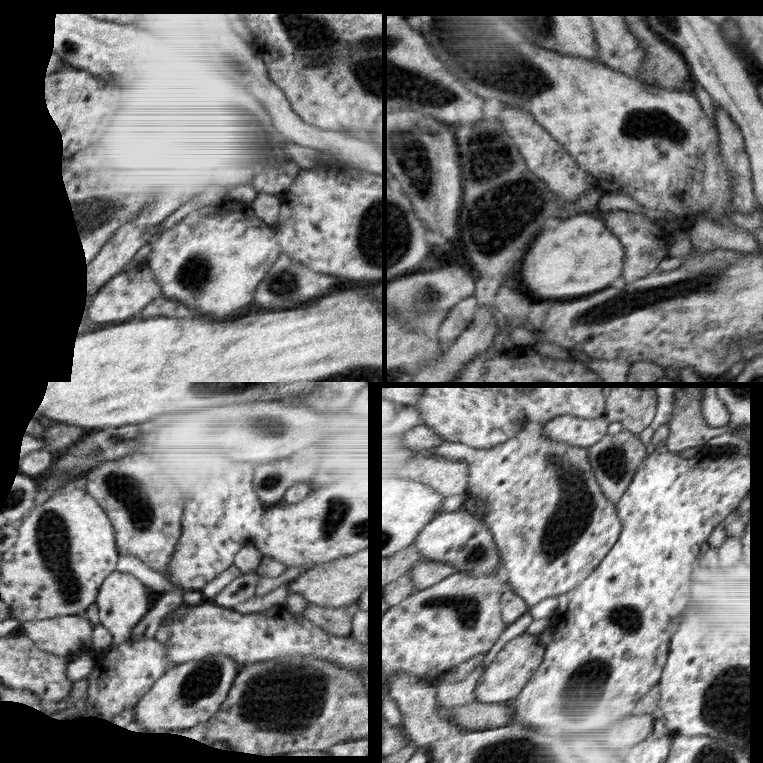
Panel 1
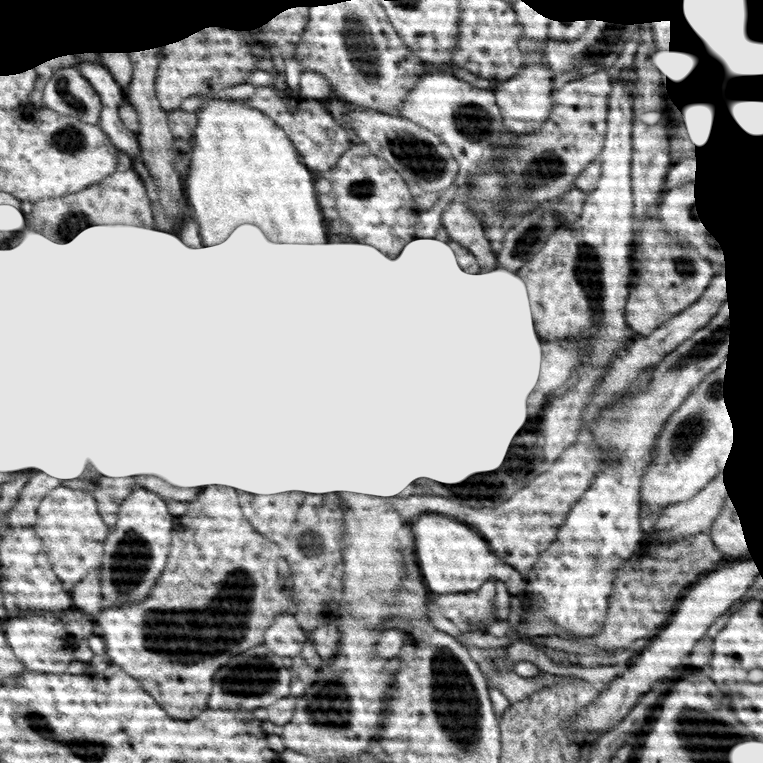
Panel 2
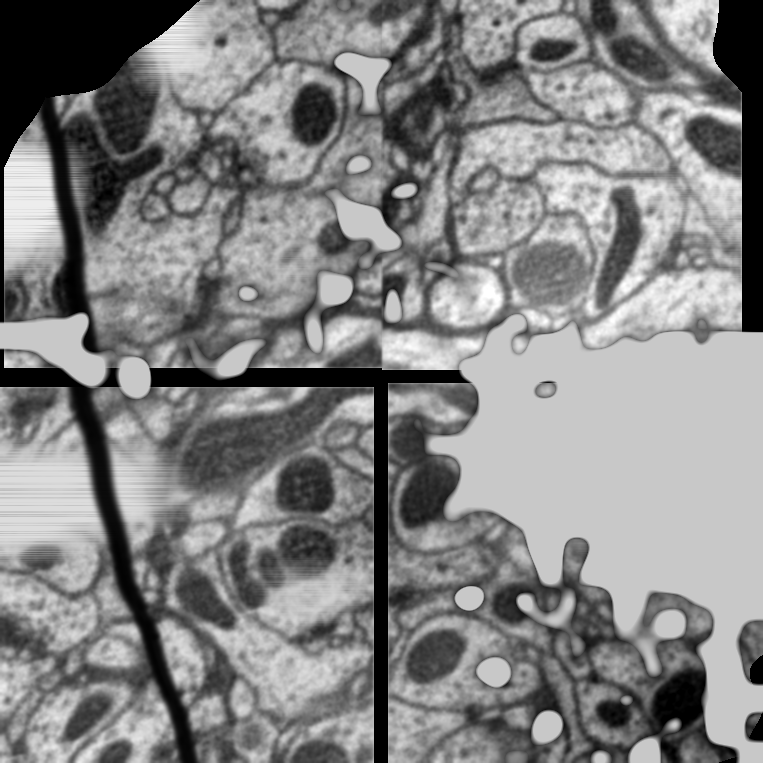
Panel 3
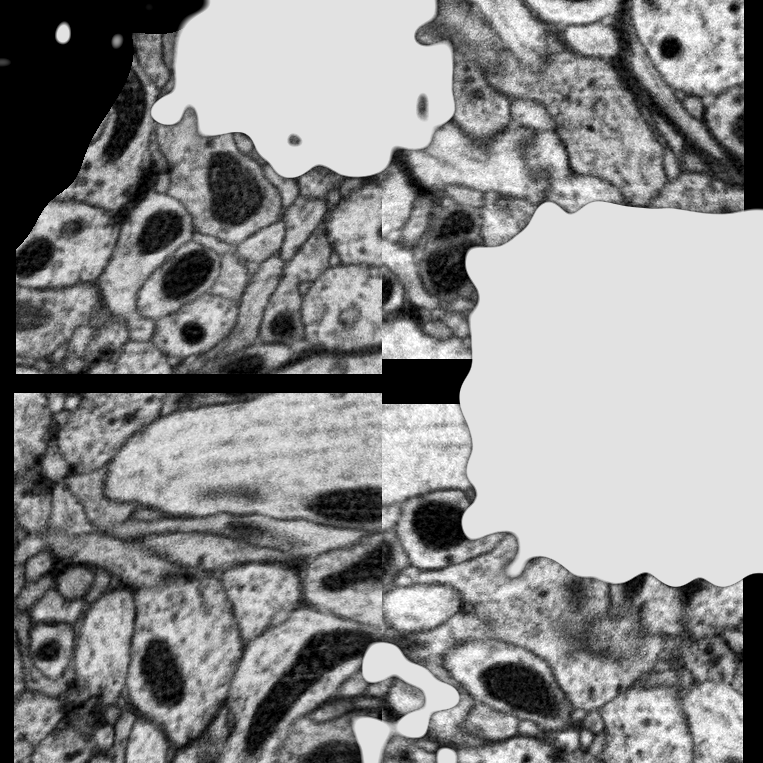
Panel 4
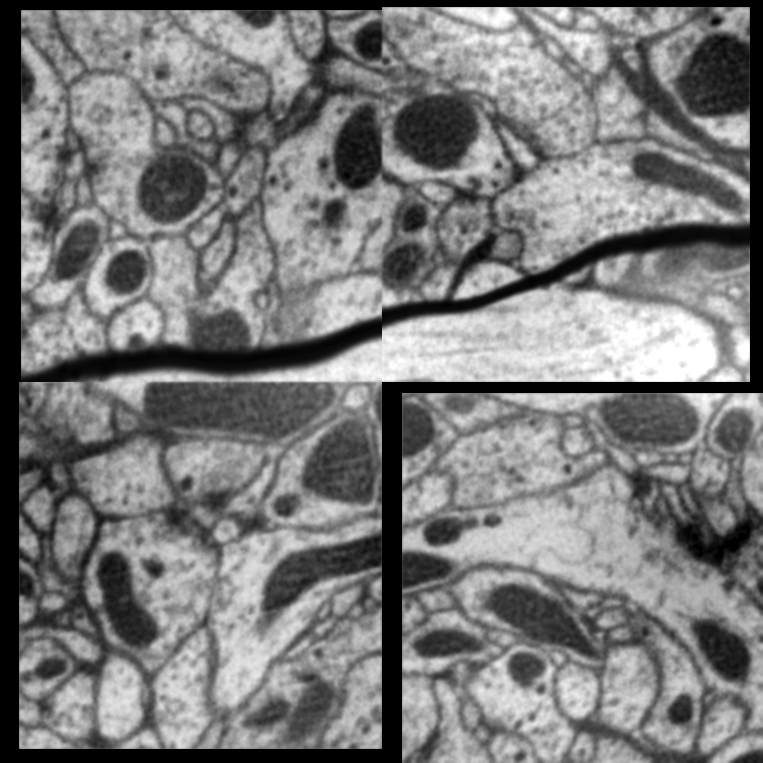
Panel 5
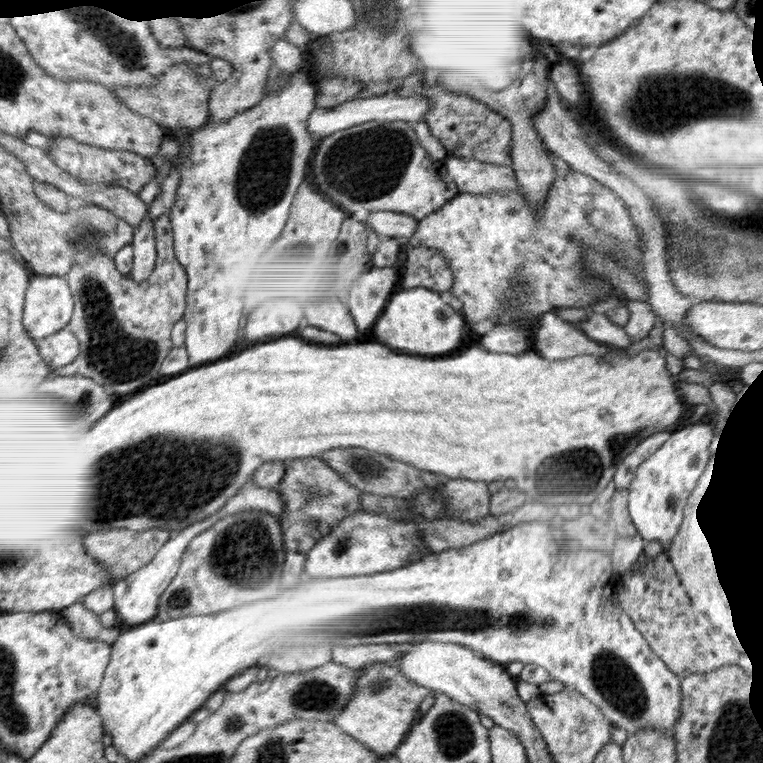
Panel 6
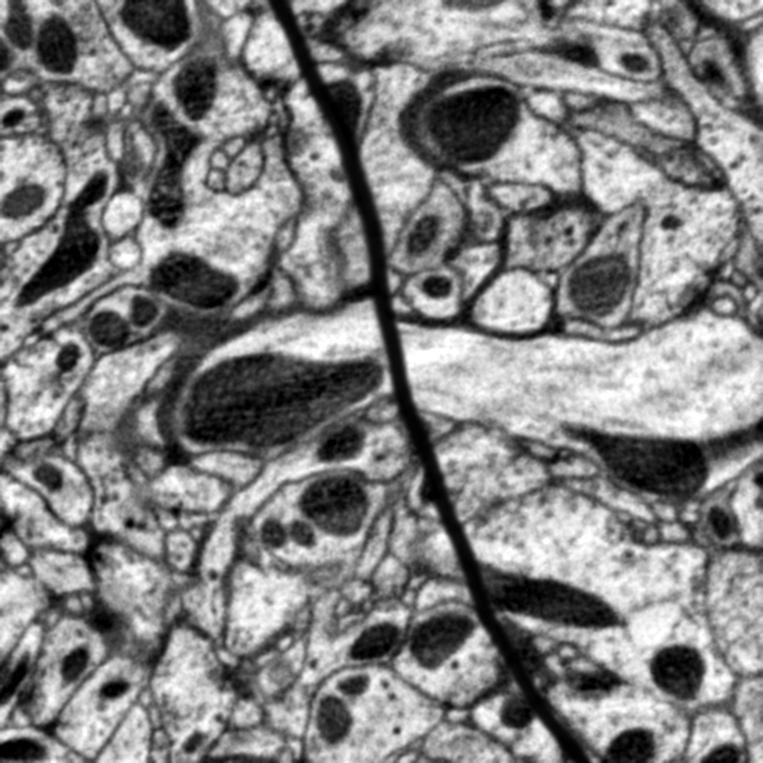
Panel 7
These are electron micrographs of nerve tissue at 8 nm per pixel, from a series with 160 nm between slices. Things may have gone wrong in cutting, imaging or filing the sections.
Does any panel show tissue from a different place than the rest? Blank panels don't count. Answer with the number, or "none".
none

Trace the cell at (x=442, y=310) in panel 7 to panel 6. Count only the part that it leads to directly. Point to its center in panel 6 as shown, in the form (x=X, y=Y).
(x=334, y=315)

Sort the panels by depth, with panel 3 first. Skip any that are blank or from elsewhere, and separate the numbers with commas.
3, 7, 6, 5, 4, 2, 1

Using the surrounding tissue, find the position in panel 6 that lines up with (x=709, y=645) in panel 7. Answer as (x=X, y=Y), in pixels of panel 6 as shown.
(x=635, y=637)

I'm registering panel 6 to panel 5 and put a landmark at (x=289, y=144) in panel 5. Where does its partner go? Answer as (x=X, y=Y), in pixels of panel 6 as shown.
(x=186, y=187)

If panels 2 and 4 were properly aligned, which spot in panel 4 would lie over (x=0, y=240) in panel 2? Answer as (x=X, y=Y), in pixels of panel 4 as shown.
(x=163, y=729)

